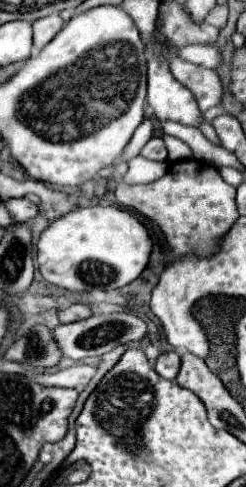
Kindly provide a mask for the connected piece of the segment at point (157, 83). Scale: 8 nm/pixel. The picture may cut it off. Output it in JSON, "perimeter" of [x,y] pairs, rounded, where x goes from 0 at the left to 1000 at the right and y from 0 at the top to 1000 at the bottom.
{"perimeter":[[[663,109],[606,121],[606,216],[630,228],[630,240],[671,248],[728,248],[744,257],[801,261],[817,248],[817,228],[793,211],[793,199],[760,179],[744,179],[671,129]]]}

